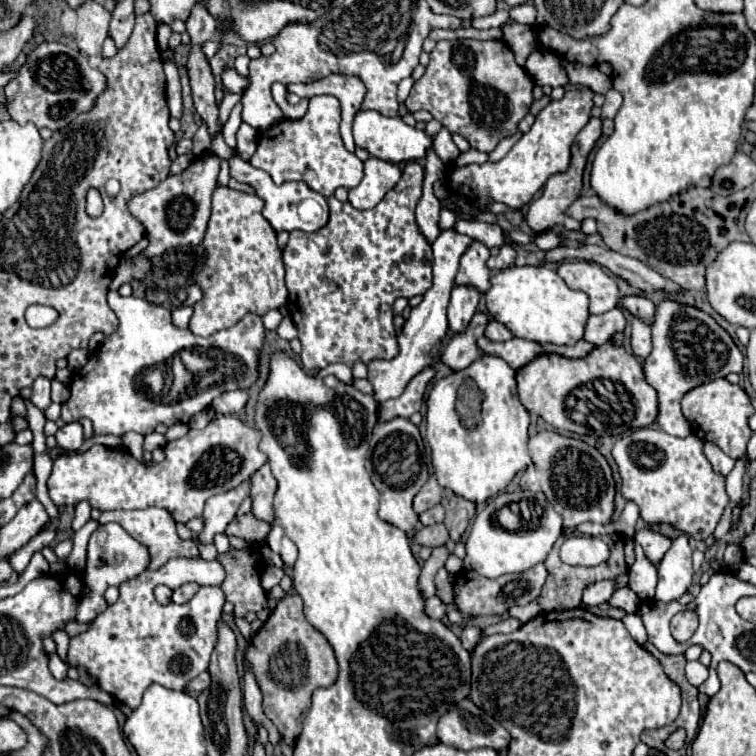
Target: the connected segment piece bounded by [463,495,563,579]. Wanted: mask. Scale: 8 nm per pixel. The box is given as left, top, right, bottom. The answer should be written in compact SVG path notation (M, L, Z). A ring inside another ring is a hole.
M501 495L497 499L491 499L487 503L487 507L475 517L469 539L465 543L467 545L467 557L463 561L465 569L473 569L483 577L497 579L497 577L507 575L507 573L523 573L523 571L531 569L533 565L543 563L547 559L555 541L561 537L561 529L563 529L561 515L555 513L553 509L549 509L549 506L551 506L549 502L549 505L543 507L545 517L539 519L539 527L527 529L525 533L521 533L521 531L511 533L511 531L505 531L497 523L497 517L495 517L495 513L501 509L501 505L509 505L509 503L511 503L509 495Z

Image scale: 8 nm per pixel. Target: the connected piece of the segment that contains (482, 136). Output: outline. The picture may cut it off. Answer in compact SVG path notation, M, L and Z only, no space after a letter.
M439 41L429 57L431 61L425 69L425 75L417 81L417 85L413 85L405 103L411 113L419 109L429 111L445 129L457 131L471 143L471 147L485 153L491 153L503 137L509 137L517 131L517 123L529 113L529 105L533 101L533 81L525 69L515 63L505 41Z

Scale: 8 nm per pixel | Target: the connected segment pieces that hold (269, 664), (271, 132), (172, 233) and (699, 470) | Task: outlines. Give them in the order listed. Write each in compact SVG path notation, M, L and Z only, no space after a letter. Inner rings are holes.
M291 593L277 603L263 629L257 631L255 639L251 639L245 659L261 687L265 715L275 723L283 741L293 745L309 711L311 693L317 687L331 687L339 673L333 647L325 635L305 619L303 601L297 593Z
M319 95L309 101L309 113L299 121L281 121L259 137L251 165L267 171L279 185L283 181L305 181L317 193L329 197L337 187L357 187L363 177L363 163L343 147L339 135L341 105L333 95Z
M205 153L193 161L193 165L177 175L169 175L161 185L145 191L133 201L129 201L129 211L145 225L145 235L149 237L149 247L145 255L163 255L171 249L193 251L203 241L207 221L211 215L211 193L217 185L221 159L213 153Z
M658 425L643 427L621 437L611 453L621 475L621 495L637 503L639 515L647 525L669 523L697 541L705 541L715 531L729 497L725 493L725 477L713 471L703 455L699 437L679 439L661 431Z

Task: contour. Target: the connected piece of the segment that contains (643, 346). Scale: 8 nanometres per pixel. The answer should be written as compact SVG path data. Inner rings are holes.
M635 321L631 331L631 347L637 357L647 357L651 353L651 327Z

